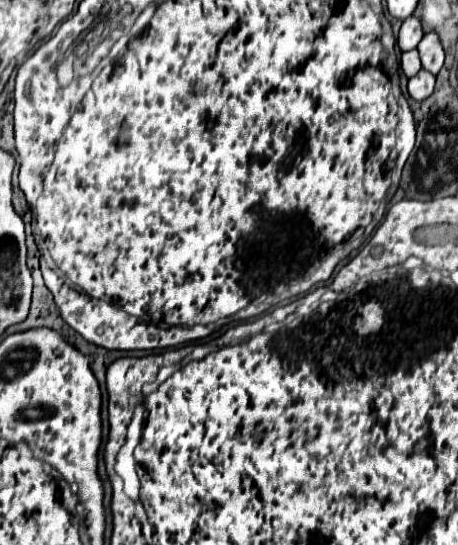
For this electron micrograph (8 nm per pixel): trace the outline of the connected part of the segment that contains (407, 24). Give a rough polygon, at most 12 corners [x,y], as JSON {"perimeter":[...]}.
{"perimeter":[[410,16],[402,22],[398,46],[414,50],[424,32],[420,20]]}

